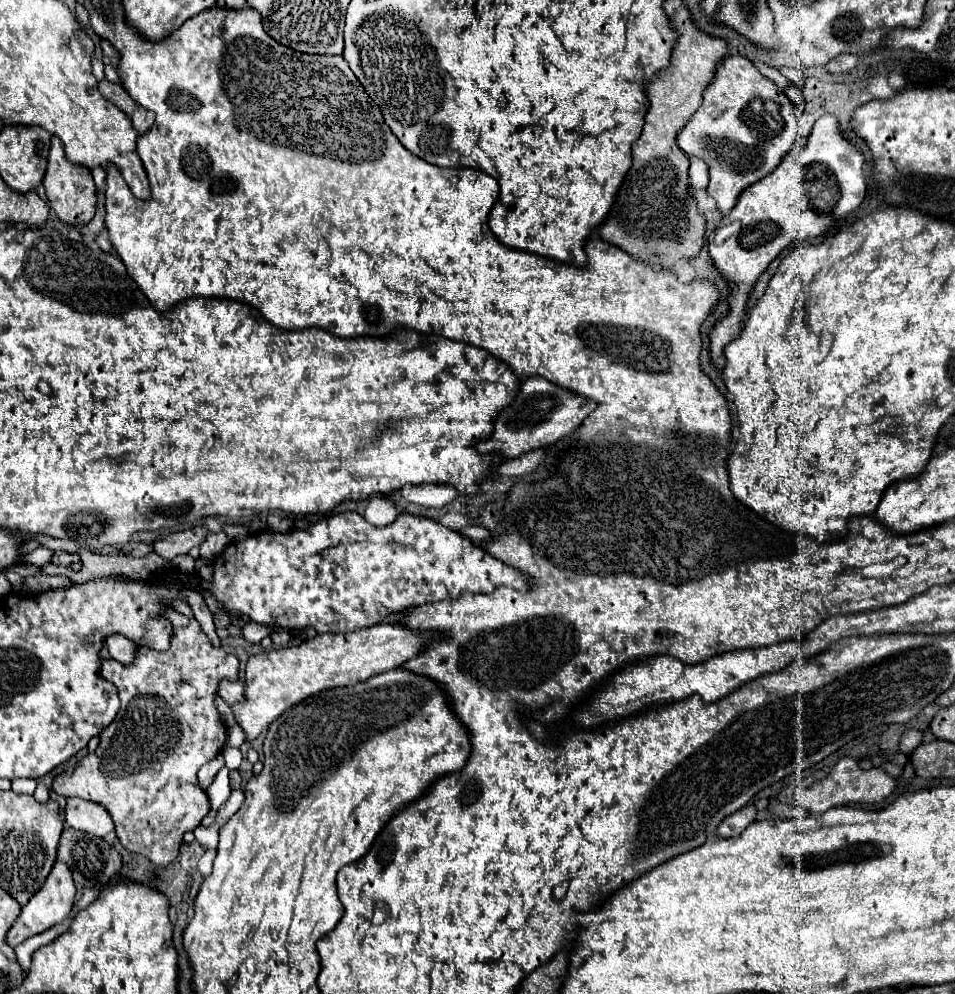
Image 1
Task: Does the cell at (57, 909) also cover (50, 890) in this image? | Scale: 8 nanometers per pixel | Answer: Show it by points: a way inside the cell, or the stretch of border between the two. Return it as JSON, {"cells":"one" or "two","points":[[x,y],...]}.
{"cells":"one","points":[[55,903]]}

